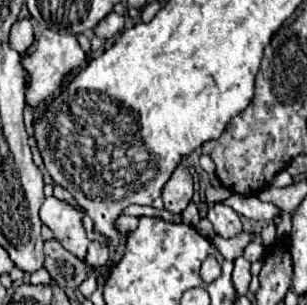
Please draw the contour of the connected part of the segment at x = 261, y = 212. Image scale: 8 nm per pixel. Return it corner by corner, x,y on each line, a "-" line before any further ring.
232,194
230,198
224,200
226,206
234,208
238,214
250,218
250,220
272,220
280,214
280,210
274,204
262,202
256,196
240,196
240,194

